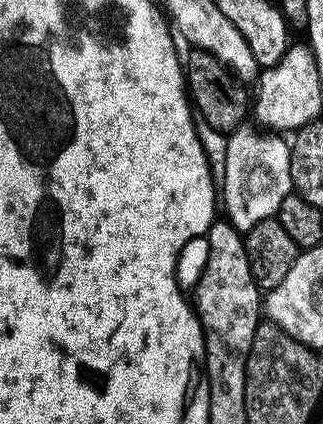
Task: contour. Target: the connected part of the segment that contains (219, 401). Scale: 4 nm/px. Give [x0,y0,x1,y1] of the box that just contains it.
[195,220,263,408]

